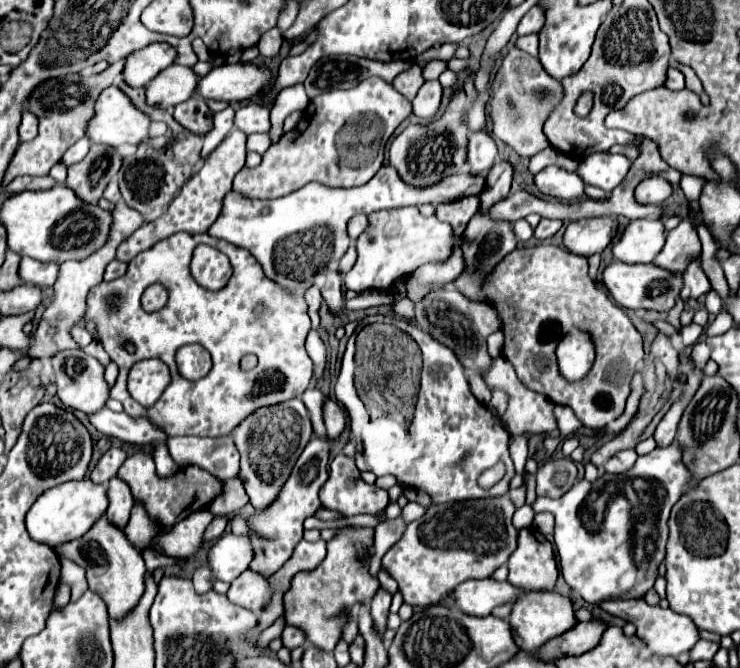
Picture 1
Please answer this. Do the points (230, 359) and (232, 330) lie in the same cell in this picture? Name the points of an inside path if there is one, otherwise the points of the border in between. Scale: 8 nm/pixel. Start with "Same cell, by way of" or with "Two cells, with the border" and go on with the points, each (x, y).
Same cell, by way of (232, 345)

